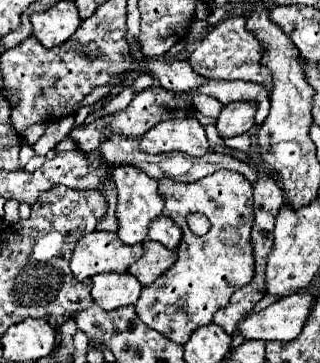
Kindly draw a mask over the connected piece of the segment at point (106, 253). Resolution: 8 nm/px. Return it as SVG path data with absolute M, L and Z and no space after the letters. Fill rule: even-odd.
M91 232L83 236L71 256L71 270L77 280L91 278L99 272L123 272L143 254L143 244L123 244L117 232Z

